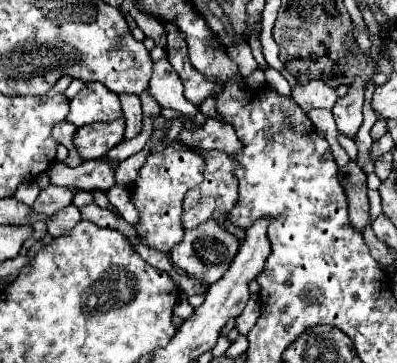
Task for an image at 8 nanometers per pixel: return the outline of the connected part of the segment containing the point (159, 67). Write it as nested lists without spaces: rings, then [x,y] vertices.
[[[166,58],[154,62],[154,74],[150,78],[148,90],[162,108],[172,108],[184,116],[194,116],[198,112],[198,108],[186,100],[180,76]]]

